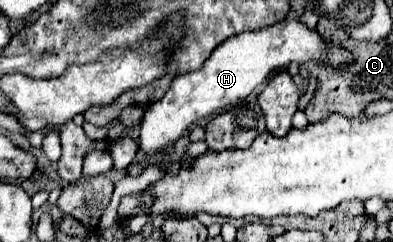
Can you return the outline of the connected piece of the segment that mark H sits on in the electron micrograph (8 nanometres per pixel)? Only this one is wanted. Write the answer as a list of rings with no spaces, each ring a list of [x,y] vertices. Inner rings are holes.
[[[289,18],[283,24],[261,28],[257,32],[231,36],[211,52],[211,56],[199,70],[177,72],[169,92],[145,110],[145,126],[141,126],[139,152],[147,158],[163,152],[171,144],[175,144],[191,124],[197,124],[201,118],[211,116],[223,108],[239,104],[271,74],[289,66],[291,62],[305,64],[309,60],[319,60],[323,64],[343,68],[351,62],[351,52],[345,52],[339,46],[325,44],[315,30],[307,30],[305,24],[295,18]]]

